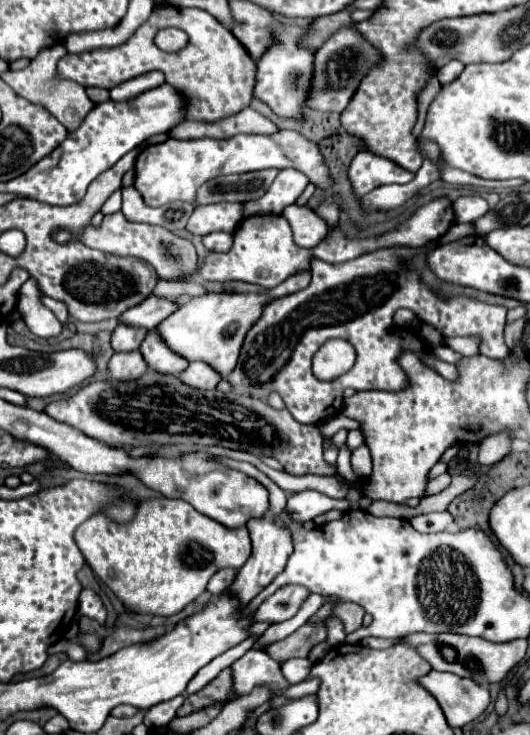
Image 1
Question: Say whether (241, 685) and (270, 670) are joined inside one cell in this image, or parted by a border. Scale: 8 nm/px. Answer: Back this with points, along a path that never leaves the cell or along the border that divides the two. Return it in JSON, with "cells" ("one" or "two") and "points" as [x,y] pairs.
{"cells":"one","points":[[253,674]]}

